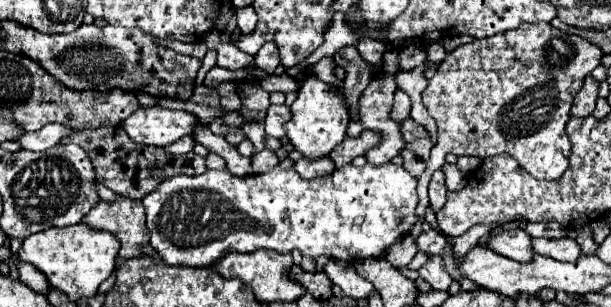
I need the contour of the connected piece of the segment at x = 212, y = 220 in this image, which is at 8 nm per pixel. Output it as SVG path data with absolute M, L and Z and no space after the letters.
M392 162L382 164L382 166L372 166L366 164L362 168L356 168L352 164L334 170L328 176L320 176L320 178L312 178L312 180L304 180L298 176L296 170L282 170L282 168L272 168L264 174L250 174L244 178L238 178L234 174L230 174L228 170L206 170L200 176L172 176L172 180L164 180L164 184L160 184L160 188L156 188L156 192L150 192L148 196L144 196L142 204L146 208L146 226L150 230L150 246L160 254L160 258L166 264L182 264L182 266L200 266L200 268L208 268L212 264L216 264L216 260L222 260L226 254L230 252L256 252L256 250L276 250L280 254L286 254L290 250L300 250L302 256L310 256L310 258L318 258L318 256L330 256L330 258L338 258L338 260L346 260L346 262L358 262L364 258L378 258L382 256L388 246L392 246L400 236L408 234L414 224L416 224L416 204L418 204L418 194L416 194L416 184L418 180L414 176L410 176L402 166L396 166Z

